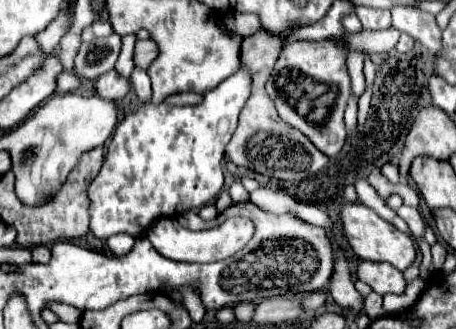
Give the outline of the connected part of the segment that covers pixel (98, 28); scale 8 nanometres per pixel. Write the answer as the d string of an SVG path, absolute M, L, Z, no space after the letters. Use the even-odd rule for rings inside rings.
M95 20L89 28L83 30L83 40L93 40L97 36L111 36L113 28L109 24L109 20Z

